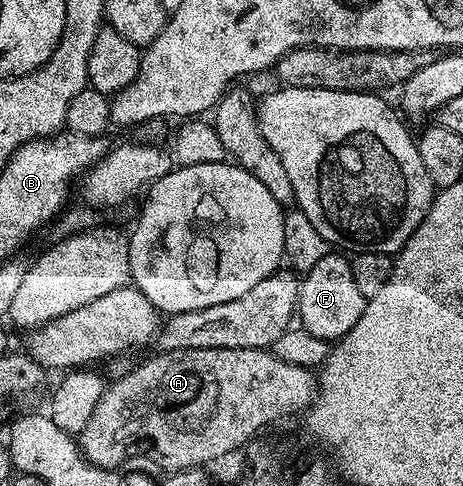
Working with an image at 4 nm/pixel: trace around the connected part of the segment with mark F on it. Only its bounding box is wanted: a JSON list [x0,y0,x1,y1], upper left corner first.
[296,250,367,342]

